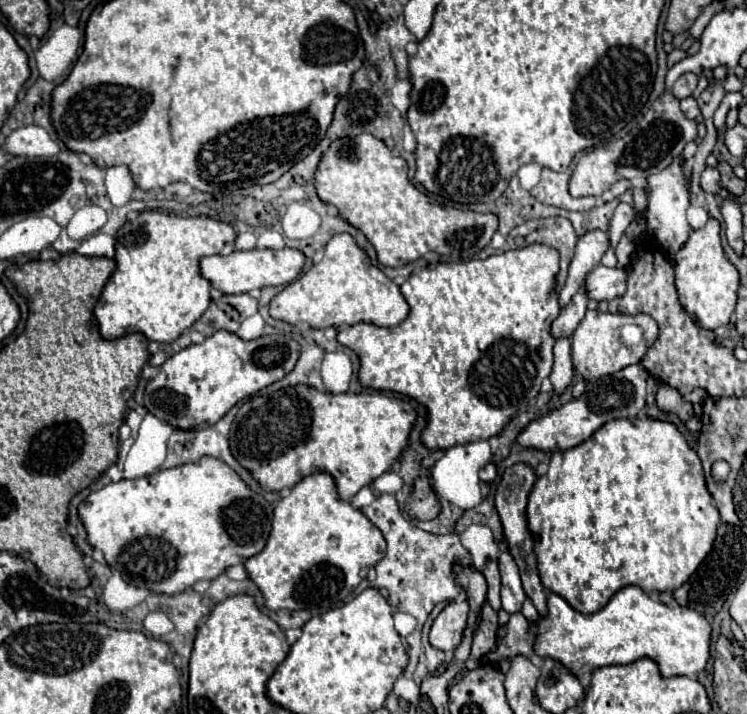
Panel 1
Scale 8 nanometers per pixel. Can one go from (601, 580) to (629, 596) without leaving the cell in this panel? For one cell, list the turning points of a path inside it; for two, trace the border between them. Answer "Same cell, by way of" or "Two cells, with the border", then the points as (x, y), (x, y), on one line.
Two cells, with the border (550, 593), (560, 595), (576, 611), (583, 614), (592, 614), (603, 609), (620, 589), (628, 585), (637, 585), (642, 591), (654, 596)

